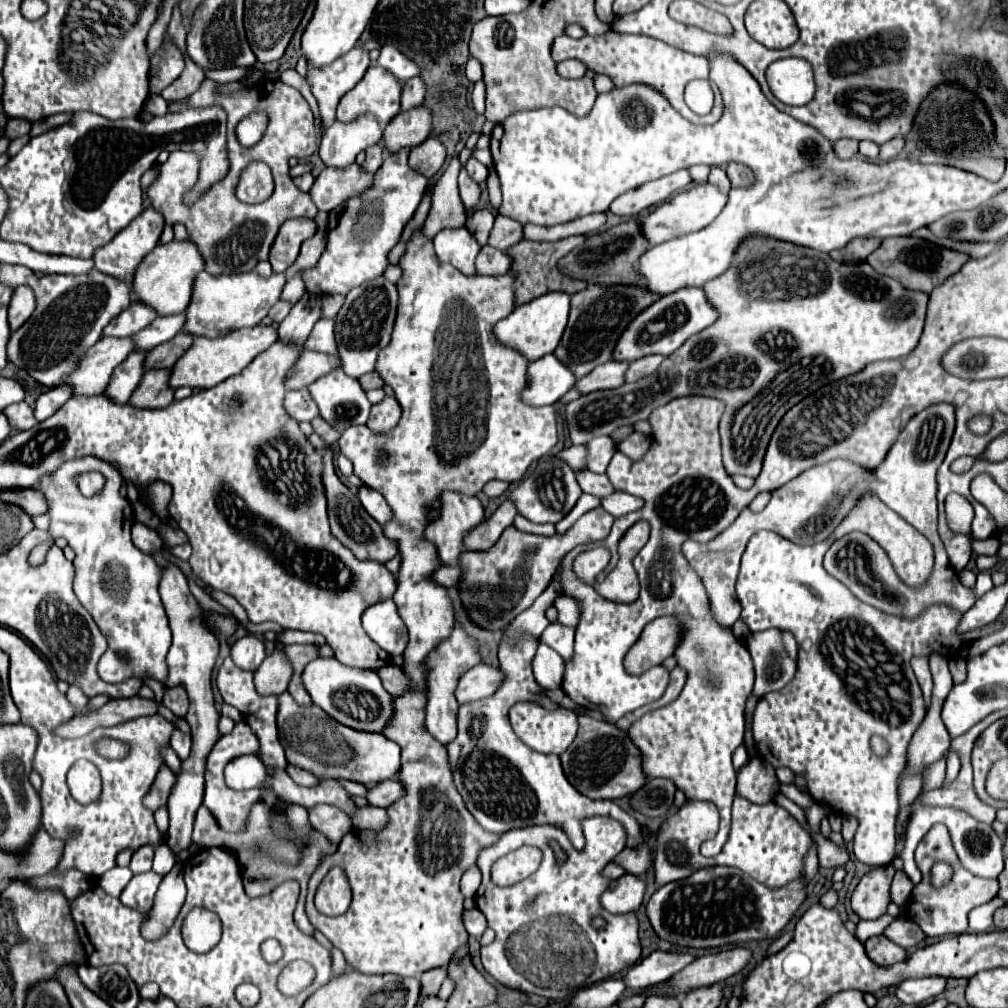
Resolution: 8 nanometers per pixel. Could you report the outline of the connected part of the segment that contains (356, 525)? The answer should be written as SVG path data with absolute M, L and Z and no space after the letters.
M326 450L324 454L324 486L326 486L326 498L328 498L328 516L330 516L330 528L332 534L348 548L356 558L360 560L374 560L380 564L386 564L390 558L396 556L398 546L396 542L388 540L382 532L382 526L360 506L360 500L356 494L352 494L336 476L332 466L332 452Z

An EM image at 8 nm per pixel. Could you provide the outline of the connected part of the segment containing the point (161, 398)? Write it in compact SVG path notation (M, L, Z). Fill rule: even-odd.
M152 368L144 374L140 386L132 394L132 406L140 408L164 408L174 400L174 388L170 386L172 368Z

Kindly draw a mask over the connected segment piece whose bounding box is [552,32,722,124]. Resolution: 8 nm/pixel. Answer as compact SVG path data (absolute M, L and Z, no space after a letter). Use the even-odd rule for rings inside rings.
M608 32L598 38L584 36L580 40L570 38L570 36L558 36L552 44L552 56L556 62L578 58L584 64L588 64L590 70L596 70L598 74L608 74L616 86L630 86L630 84L652 86L652 90L658 90L660 94L664 94L664 98L668 98L672 108L676 108L676 112L682 114L692 124L714 124L722 116L722 100L720 100L720 92L716 86L712 86L716 98L714 98L714 108L708 116L696 116L684 102L684 86L694 78L710 76L708 60L704 56L694 56L684 50L672 48L664 44L662 40L656 40L650 36L618 34L618 32Z

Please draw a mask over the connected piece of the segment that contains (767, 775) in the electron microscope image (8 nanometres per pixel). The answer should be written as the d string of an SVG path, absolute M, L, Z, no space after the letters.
M752 758L738 772L736 794L748 798L750 802L770 802L772 794L778 790L778 780L774 776L774 766L766 760Z

